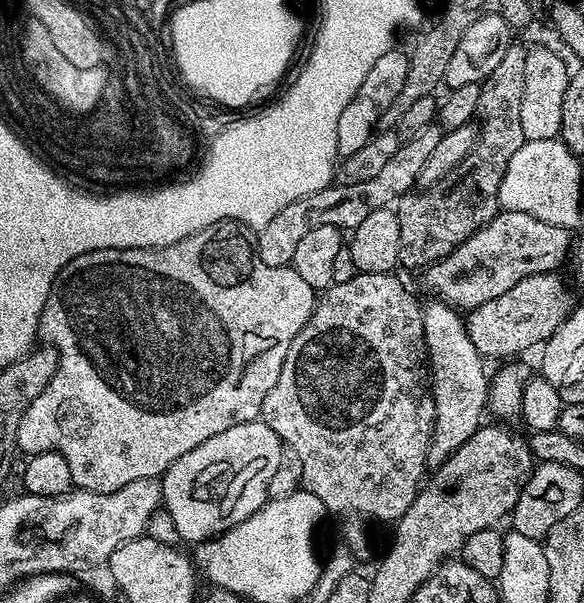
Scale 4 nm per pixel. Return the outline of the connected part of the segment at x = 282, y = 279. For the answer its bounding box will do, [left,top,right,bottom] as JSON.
[16,219,318,493]

